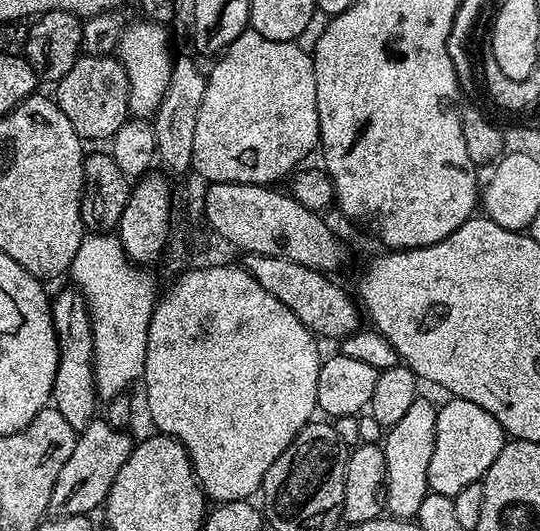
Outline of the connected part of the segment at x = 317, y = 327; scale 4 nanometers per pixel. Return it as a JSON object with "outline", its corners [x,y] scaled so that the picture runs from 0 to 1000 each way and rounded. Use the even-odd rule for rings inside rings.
{"outline":[[[454,478],[450,499],[465,522],[480,527],[480,535],[487,535],[487,542],[494,542],[502,557],[509,557],[509,565],[531,573],[531,580],[539,580],[539,588],[546,588],[554,605],[580,623],[581,631],[596,638],[630,640],[670,620],[672,584],[663,563],[648,548],[646,556],[628,533],[615,531],[607,514],[578,508],[539,490],[517,490],[517,482],[478,478]]]}

